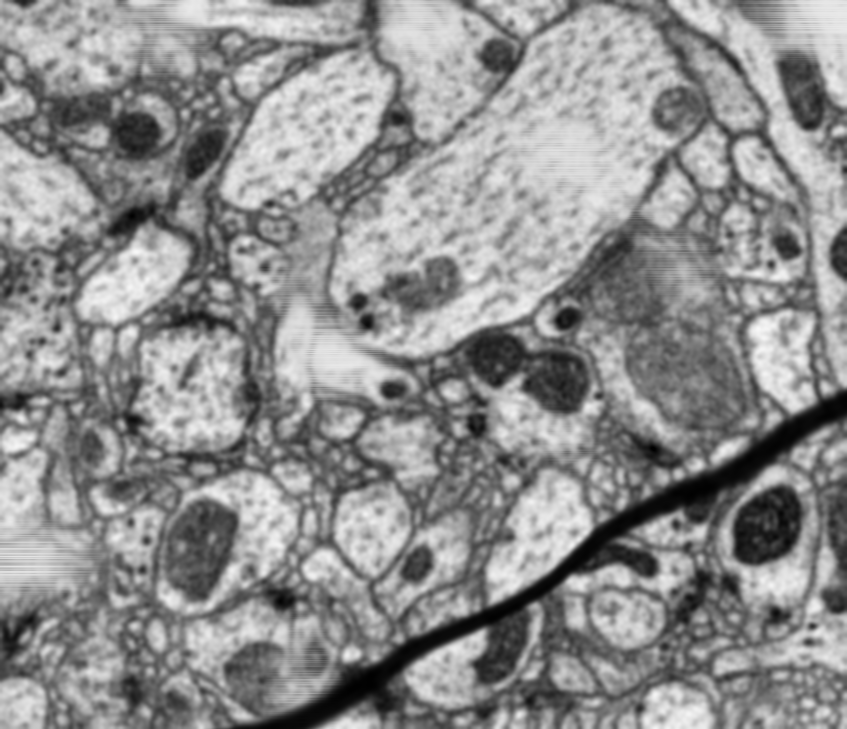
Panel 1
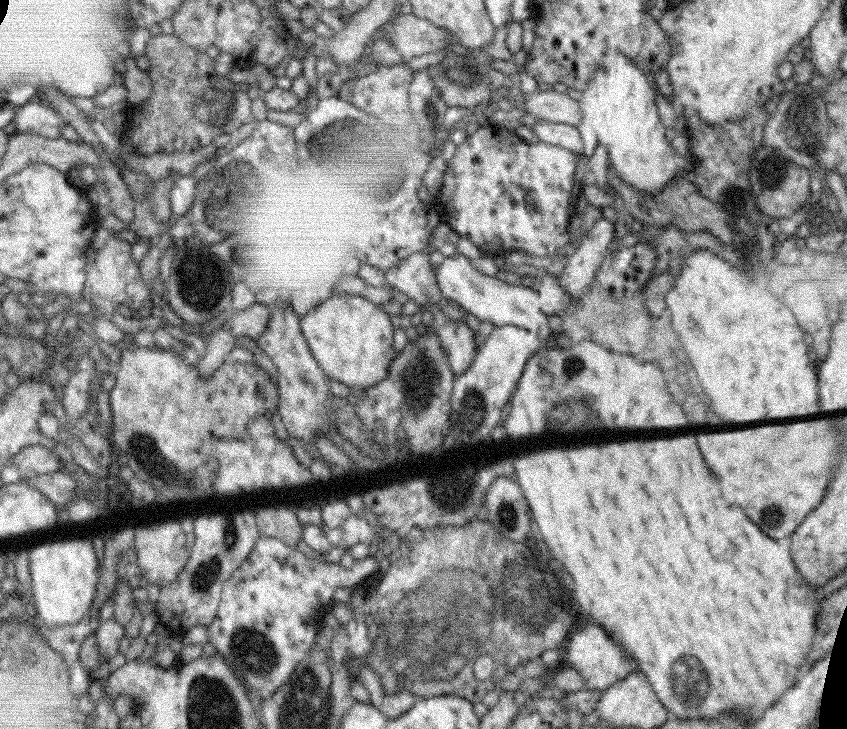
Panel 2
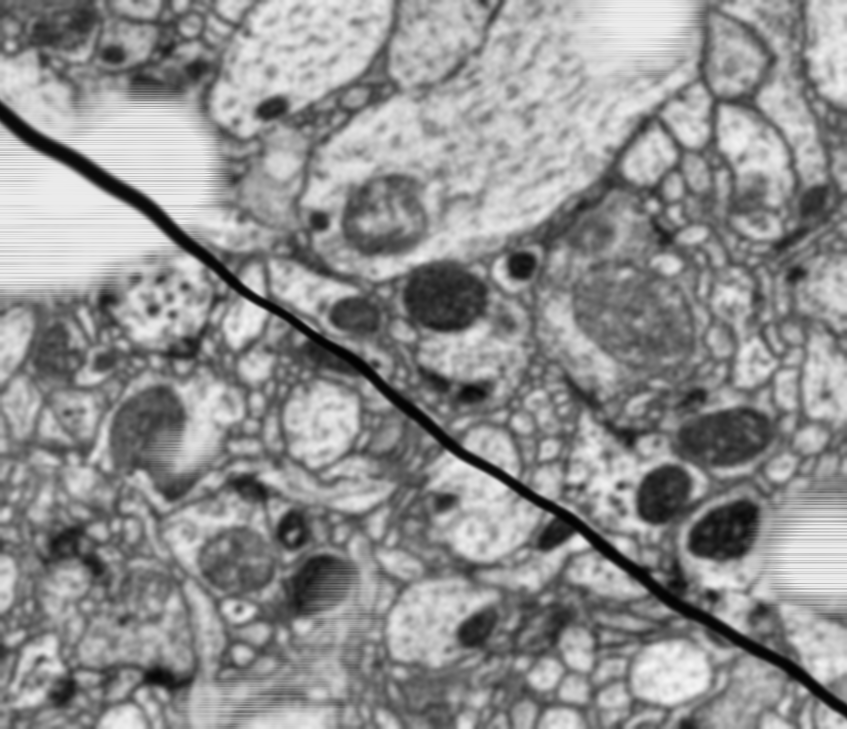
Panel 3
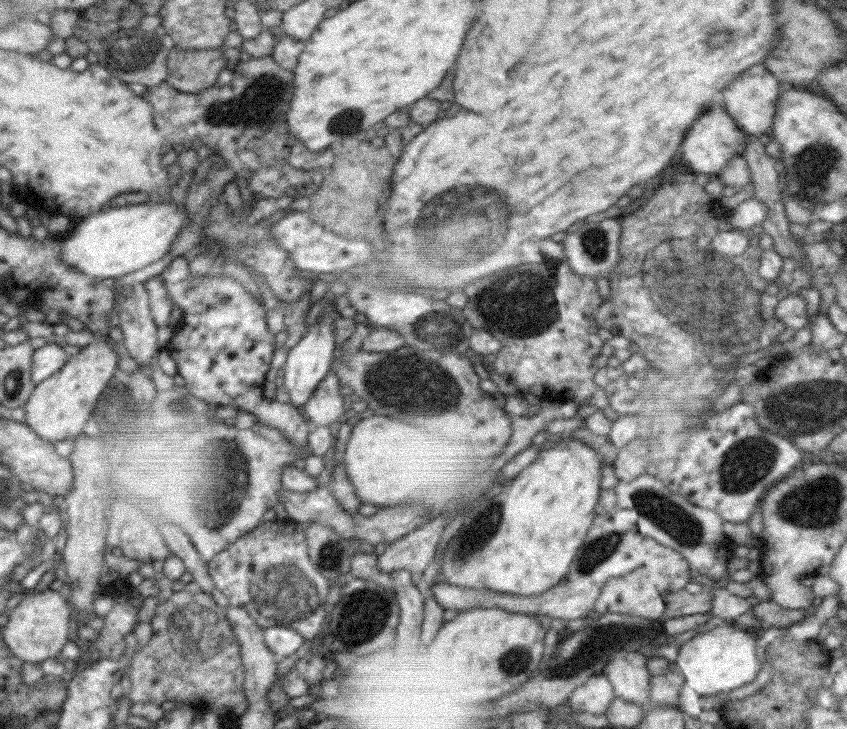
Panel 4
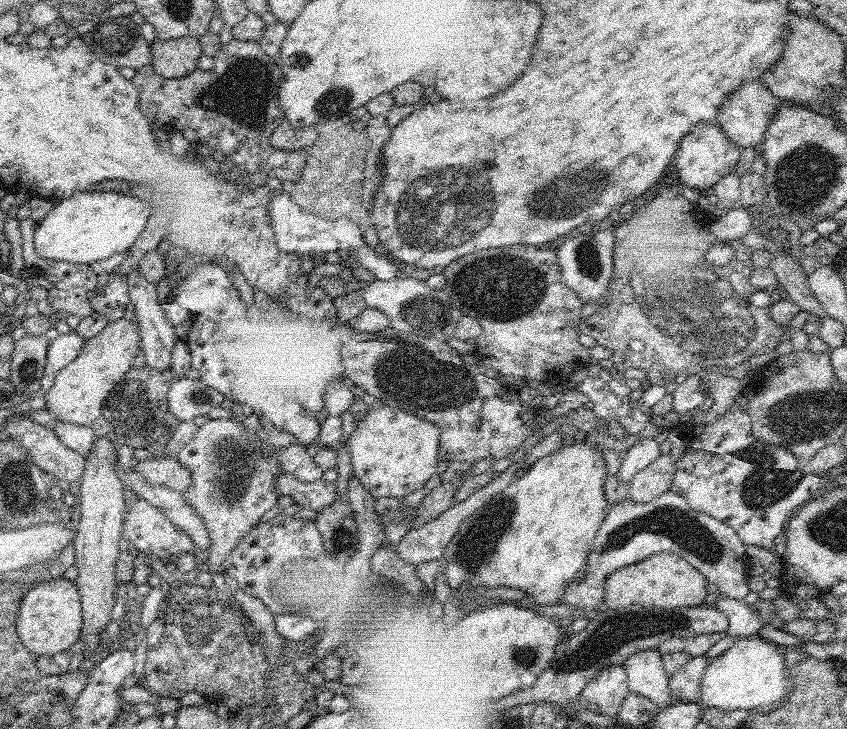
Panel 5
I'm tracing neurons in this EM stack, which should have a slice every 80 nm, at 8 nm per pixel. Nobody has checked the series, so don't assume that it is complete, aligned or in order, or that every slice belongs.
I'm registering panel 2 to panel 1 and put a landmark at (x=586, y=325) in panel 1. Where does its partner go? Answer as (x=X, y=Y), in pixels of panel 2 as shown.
(x=499, y=534)

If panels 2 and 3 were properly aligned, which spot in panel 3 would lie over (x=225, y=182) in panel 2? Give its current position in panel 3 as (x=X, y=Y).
(x=219, y=570)

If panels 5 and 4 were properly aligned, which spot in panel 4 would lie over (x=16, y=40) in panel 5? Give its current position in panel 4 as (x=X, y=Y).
(x=36, y=57)

